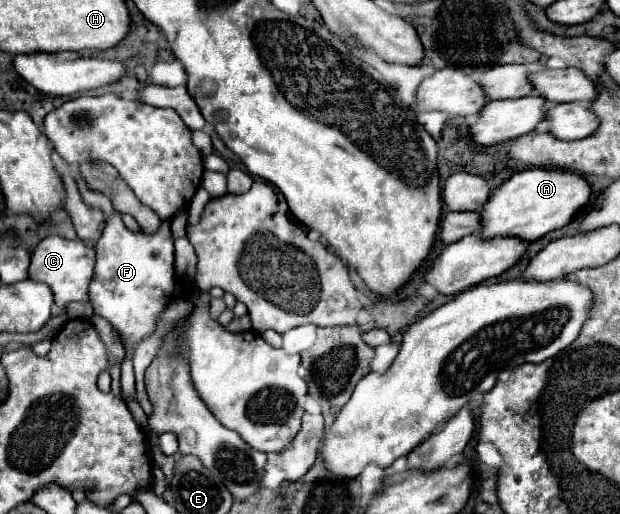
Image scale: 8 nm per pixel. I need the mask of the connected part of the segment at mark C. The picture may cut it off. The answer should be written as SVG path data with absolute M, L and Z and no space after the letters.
M50 235L44 237L36 249L32 251L32 259L30 259L30 279L32 281L42 281L46 283L52 293L54 293L54 301L60 309L64 309L68 303L80 301L86 303L88 301L88 285L94 277L94 249L84 247L84 243L80 239L70 241L58 235Z

